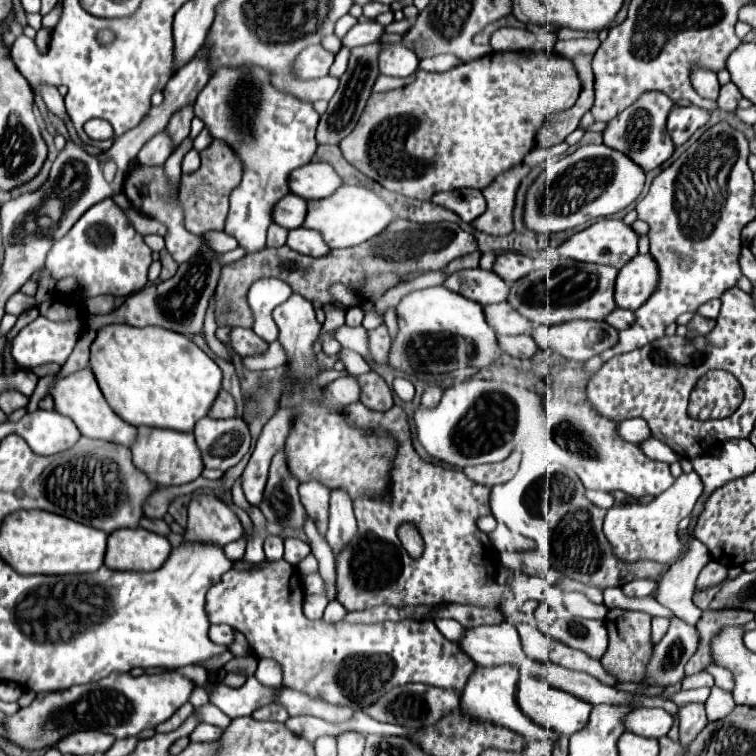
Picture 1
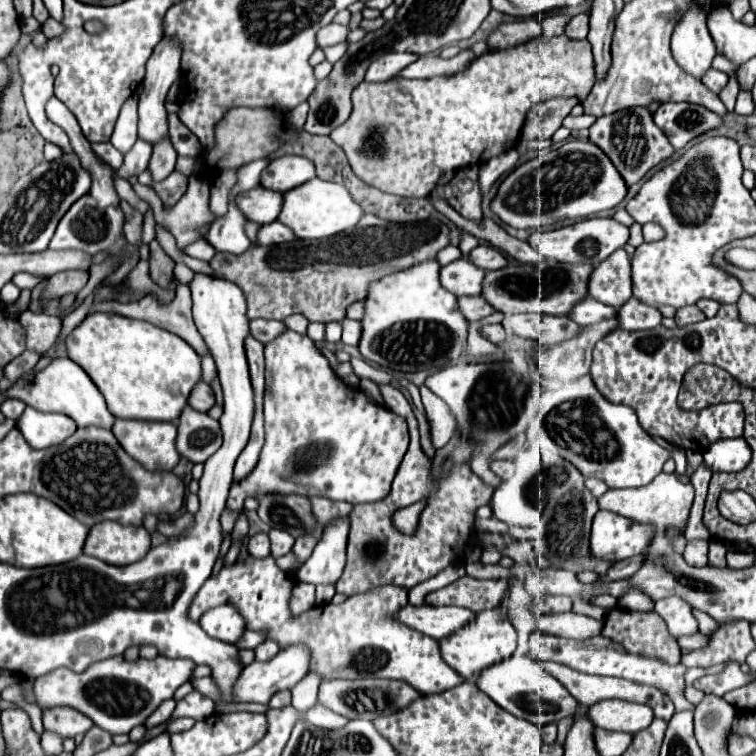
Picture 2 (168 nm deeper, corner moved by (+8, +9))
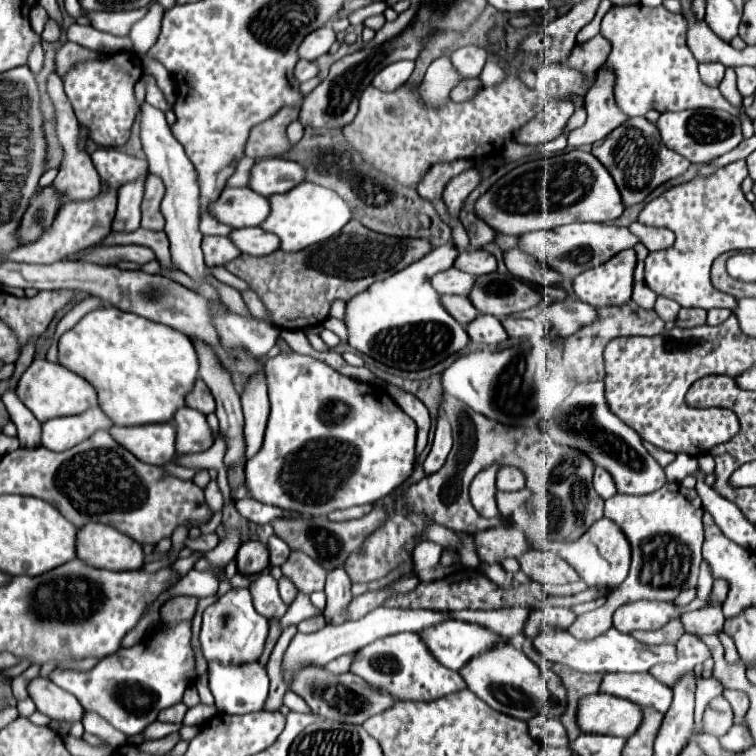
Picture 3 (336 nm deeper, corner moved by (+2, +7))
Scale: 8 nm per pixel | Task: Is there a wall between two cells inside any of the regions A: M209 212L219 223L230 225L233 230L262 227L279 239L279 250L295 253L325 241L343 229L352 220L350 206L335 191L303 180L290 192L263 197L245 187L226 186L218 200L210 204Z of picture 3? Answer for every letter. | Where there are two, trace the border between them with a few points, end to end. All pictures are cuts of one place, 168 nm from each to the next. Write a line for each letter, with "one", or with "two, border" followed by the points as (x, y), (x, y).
A: two, border (268, 198), (269, 211), (257, 225)

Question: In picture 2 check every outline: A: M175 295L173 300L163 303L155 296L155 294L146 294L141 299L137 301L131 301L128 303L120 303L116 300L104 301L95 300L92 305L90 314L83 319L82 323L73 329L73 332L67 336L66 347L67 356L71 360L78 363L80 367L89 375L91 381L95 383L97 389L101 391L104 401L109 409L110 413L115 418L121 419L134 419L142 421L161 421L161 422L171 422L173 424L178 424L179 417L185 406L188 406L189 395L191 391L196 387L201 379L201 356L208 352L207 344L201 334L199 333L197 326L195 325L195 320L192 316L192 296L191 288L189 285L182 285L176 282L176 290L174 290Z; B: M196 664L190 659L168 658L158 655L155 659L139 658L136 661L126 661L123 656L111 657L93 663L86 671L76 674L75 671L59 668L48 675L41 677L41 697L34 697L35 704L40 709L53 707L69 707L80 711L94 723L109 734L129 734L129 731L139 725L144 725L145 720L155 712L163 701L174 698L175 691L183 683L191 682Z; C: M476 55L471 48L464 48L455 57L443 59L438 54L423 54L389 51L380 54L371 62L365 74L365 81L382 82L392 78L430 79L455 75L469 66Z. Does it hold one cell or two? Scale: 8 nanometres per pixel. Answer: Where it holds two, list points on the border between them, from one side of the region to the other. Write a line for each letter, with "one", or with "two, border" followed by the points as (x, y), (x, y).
A: two, border (90, 314), (98, 311), (115, 312), (127, 317), (148, 320), (180, 336), (200, 356)
B: one
C: two, border (419, 58), (410, 62), (396, 77)

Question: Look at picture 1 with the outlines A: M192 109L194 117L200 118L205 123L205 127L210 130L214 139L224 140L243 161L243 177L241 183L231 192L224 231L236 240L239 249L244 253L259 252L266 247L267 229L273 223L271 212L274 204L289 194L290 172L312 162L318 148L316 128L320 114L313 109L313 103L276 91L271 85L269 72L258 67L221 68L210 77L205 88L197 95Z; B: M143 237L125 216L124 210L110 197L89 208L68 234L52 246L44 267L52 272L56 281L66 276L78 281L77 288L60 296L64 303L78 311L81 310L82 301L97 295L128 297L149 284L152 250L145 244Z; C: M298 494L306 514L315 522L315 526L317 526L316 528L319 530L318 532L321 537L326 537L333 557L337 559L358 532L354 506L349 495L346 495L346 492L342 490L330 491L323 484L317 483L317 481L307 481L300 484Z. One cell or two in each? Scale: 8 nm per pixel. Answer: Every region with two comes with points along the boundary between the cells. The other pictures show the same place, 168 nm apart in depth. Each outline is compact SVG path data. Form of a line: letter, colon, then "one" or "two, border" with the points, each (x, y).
A: one
B: one
C: two, border (330, 491), (328, 514), (326, 536)

